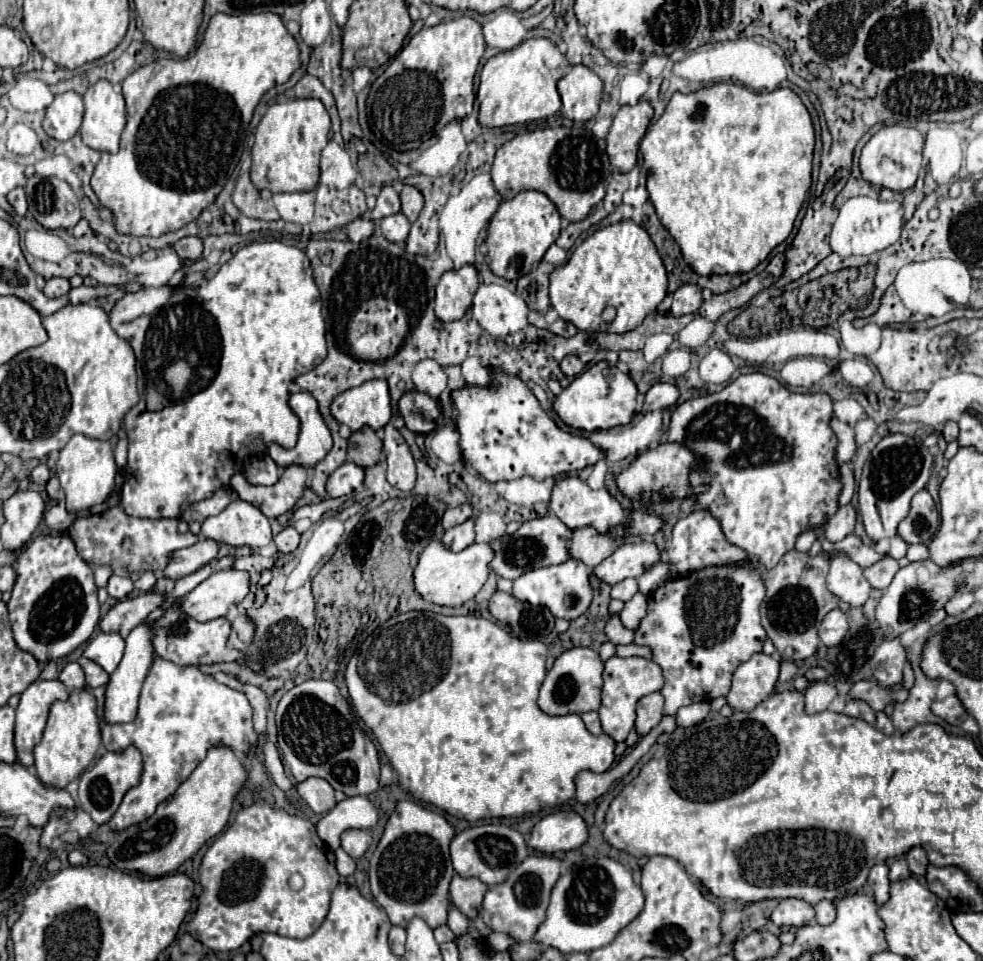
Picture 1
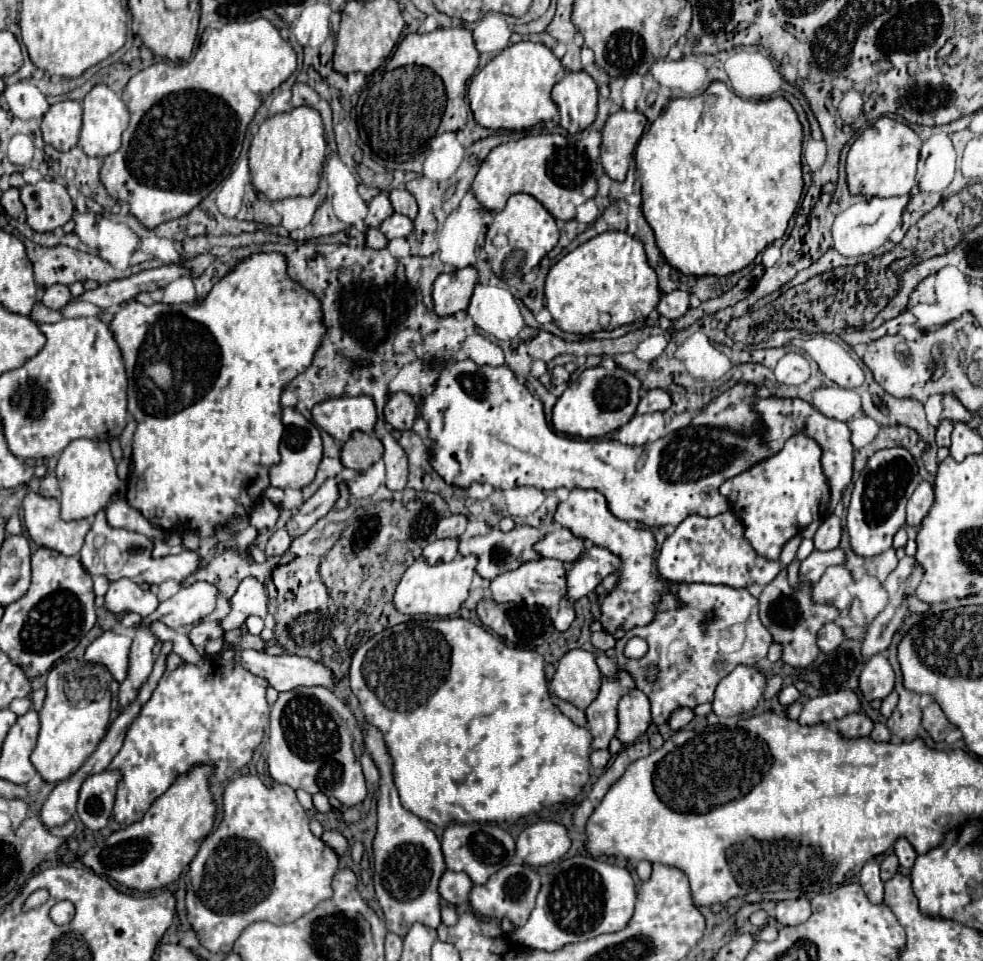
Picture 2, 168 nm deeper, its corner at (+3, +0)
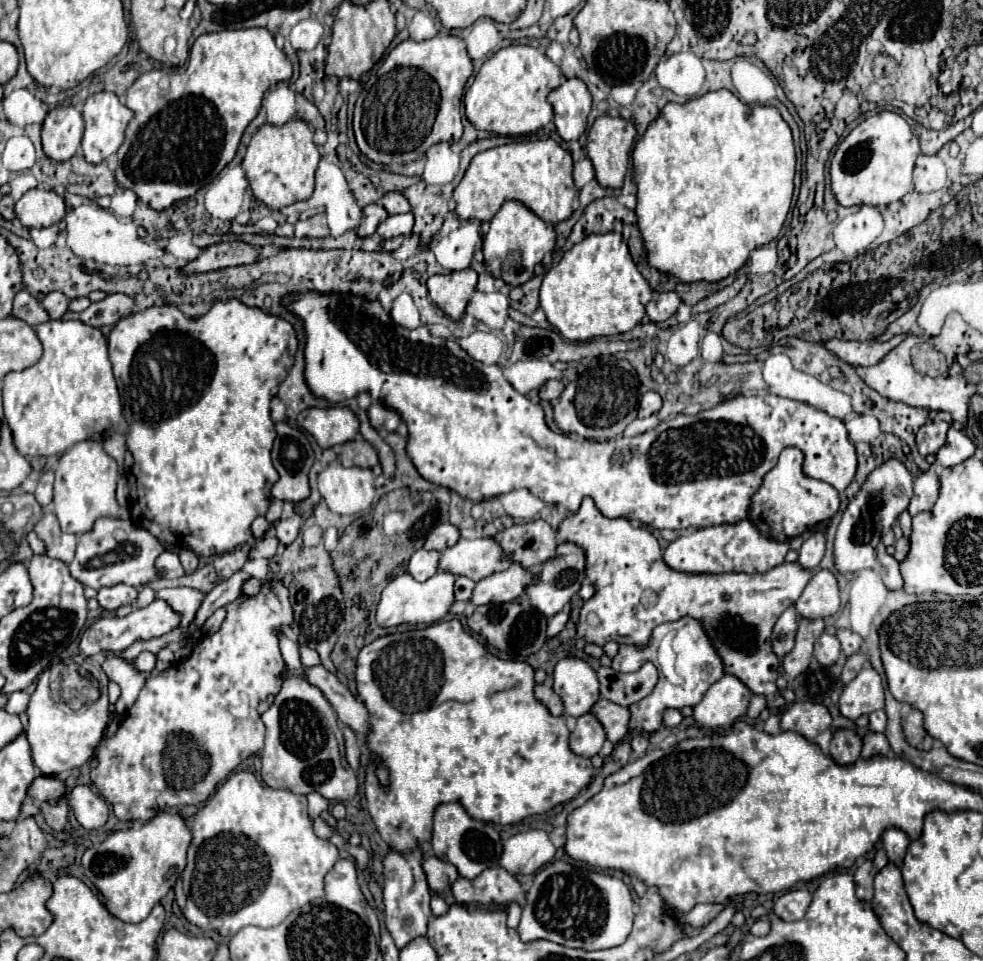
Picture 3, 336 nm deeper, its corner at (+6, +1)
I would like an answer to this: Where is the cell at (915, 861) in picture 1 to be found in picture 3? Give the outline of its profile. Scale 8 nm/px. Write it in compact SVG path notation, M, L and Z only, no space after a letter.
M890 828L882 834L882 844L884 844L884 850L888 852L888 858L890 862L894 862L896 866L902 864L902 858L908 850L908 844L910 844L910 838L898 830L898 828Z

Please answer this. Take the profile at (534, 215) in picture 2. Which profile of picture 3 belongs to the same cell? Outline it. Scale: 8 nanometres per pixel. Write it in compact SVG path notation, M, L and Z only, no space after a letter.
M508 200L490 220L490 230L484 236L482 244L484 264L488 266L494 278L502 278L506 284L520 286L534 276L534 266L542 262L544 254L552 252L554 244L556 244L556 232L552 224L546 224L522 202Z

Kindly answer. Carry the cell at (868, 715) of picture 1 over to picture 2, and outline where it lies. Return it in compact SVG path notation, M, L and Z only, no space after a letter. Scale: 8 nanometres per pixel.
M851 713L843 719L839 719L835 723L839 735L843 739L857 739L857 737L867 737L873 729L873 721L867 717L867 715L861 715L861 713Z

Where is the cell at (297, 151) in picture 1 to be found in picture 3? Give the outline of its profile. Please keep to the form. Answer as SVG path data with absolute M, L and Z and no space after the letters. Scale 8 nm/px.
M290 120L282 126L264 124L252 136L242 168L250 182L256 200L272 210L280 210L292 202L308 200L314 192L314 172L320 160L320 150L314 142L314 130L304 120Z

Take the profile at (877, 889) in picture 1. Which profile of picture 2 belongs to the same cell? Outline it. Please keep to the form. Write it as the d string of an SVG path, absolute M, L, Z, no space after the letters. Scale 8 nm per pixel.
M867 861L863 865L859 883L871 903L883 903L883 881L879 877L879 865L875 861Z

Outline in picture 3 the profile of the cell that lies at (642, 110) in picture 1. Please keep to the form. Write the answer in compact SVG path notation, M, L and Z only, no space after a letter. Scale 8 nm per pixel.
M606 114L606 116L596 118L596 122L592 124L590 134L588 134L586 152L590 154L590 160L592 160L592 164L594 164L596 180L598 180L604 188L622 188L626 170L628 170L630 150L632 150L634 140L636 140L634 120L624 120L624 118L620 118L620 116L612 118L612 116Z

